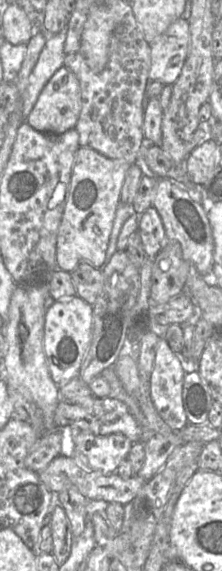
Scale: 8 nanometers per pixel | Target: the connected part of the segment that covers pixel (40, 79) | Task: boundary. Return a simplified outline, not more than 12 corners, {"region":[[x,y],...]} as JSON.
{"region":[[67,28],[49,35],[28,80],[22,115],[64,66]]}

